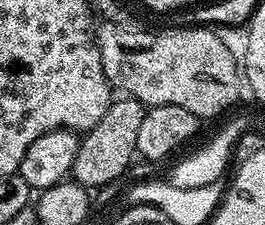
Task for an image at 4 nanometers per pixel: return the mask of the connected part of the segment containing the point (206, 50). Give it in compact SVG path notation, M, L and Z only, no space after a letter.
M101 22L95 28L96 41L100 44L102 69L109 83L117 92L137 99L145 108L158 105L178 105L190 109L201 121L212 119L228 111L236 103L242 91L242 71L232 51L215 35L215 30L204 25L187 25L177 31L136 31L127 27L116 27L113 23Z

